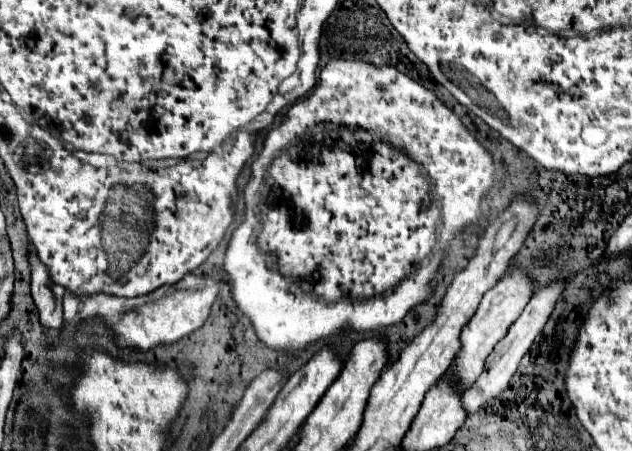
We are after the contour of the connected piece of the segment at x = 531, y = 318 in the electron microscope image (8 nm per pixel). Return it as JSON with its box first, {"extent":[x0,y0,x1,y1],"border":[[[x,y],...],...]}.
{"extent":[461,282,565,416],"border":[[[555,282],[555,284],[551,284],[551,286],[543,288],[543,290],[539,290],[537,294],[533,294],[531,300],[529,300],[529,304],[527,304],[525,310],[521,312],[521,316],[511,324],[507,336],[495,344],[493,352],[491,352],[489,358],[485,360],[485,370],[483,370],[483,374],[481,374],[481,376],[475,380],[475,384],[461,396],[461,404],[465,406],[465,412],[467,412],[469,416],[473,416],[477,410],[481,410],[481,406],[485,406],[487,400],[497,398],[501,392],[505,392],[505,390],[509,388],[509,382],[511,382],[513,374],[517,372],[521,358],[525,356],[525,352],[529,352],[529,348],[533,346],[535,336],[543,330],[547,318],[551,316],[553,306],[555,306],[555,302],[557,302],[557,298],[559,298],[563,286],[565,286],[563,282]]]}

